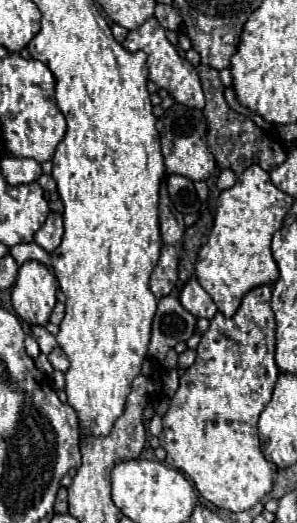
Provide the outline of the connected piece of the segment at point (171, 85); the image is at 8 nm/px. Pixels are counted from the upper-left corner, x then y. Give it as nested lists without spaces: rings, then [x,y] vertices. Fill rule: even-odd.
[[[154,17],[148,19],[142,27],[130,31],[122,45],[126,51],[144,51],[148,55],[148,73],[150,73],[148,77],[150,77],[150,81],[154,81],[158,87],[166,89],[168,95],[176,103],[182,103],[182,105],[192,107],[192,109],[204,109],[204,93],[200,87],[200,77],[198,77],[196,67],[192,67],[184,57],[180,57],[176,47],[166,39],[162,25]]]

